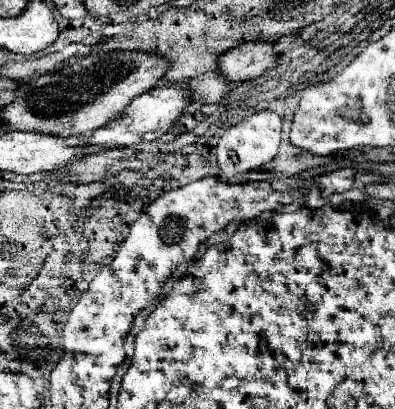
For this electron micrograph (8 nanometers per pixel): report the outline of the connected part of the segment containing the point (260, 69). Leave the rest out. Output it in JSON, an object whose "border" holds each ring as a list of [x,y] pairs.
{"border":[[[242,43],[220,57],[216,71],[228,81],[252,81],[278,67],[278,61],[280,53],[274,51],[274,43]]]}

